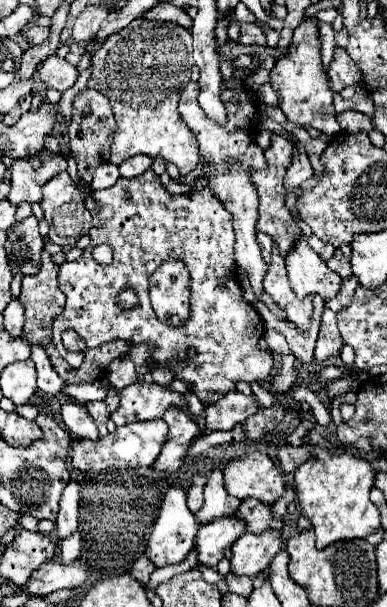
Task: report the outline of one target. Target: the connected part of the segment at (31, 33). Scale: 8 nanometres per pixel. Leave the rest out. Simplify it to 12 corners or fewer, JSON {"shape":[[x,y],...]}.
{"shape":[[31,26],[27,30],[27,40],[37,46],[49,38],[49,28]]}

